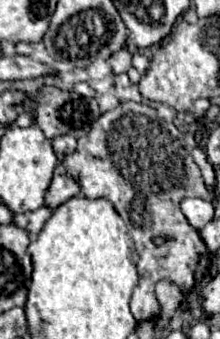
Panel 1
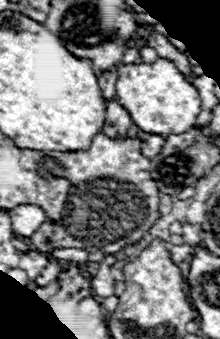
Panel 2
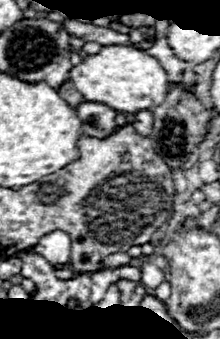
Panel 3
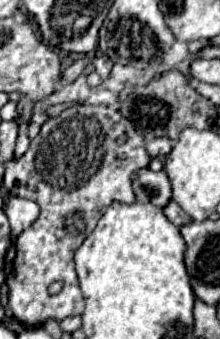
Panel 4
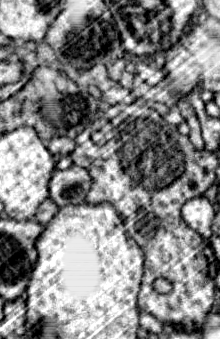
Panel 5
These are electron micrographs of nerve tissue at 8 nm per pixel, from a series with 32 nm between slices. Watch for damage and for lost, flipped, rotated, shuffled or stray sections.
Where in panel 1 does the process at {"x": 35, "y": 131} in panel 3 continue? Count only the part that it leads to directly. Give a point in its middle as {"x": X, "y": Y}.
{"x": 88, "y": 268}

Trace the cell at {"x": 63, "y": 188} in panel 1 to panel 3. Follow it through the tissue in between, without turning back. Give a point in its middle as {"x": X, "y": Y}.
{"x": 98, "y": 119}

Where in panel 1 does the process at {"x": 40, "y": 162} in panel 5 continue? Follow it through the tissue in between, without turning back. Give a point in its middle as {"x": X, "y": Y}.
{"x": 26, "y": 164}

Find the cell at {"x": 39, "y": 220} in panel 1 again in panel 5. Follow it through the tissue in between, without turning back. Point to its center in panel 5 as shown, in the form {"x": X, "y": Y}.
{"x": 47, "y": 211}

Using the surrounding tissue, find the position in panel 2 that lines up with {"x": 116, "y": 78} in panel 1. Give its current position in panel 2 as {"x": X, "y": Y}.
{"x": 180, "y": 222}

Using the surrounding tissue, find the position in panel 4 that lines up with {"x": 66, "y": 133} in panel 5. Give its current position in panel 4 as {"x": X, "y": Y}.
{"x": 153, "y": 133}

